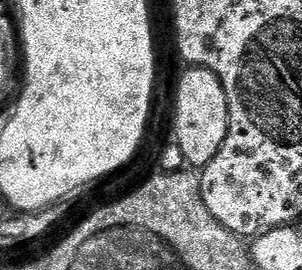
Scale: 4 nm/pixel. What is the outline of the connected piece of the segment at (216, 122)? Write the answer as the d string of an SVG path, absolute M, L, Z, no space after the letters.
M189 67L176 84L176 136L174 142L182 150L185 165L203 170L222 150L228 133L228 107L222 82L210 70Z

